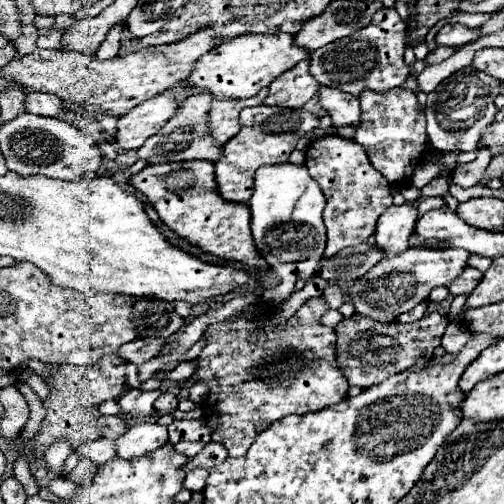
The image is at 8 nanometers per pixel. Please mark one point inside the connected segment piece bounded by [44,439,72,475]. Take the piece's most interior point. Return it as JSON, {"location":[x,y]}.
{"location":[54,457]}

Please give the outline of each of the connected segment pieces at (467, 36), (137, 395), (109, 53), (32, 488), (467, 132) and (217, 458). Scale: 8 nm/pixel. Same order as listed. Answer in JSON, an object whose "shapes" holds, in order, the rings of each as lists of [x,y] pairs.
{"shapes":[[[[444,25],[436,37],[434,37],[434,43],[436,45],[464,45],[468,41],[474,41],[478,37],[476,29],[468,29],[464,25]]],[[[130,389],[126,391],[120,399],[120,419],[138,419],[144,415],[152,415],[154,410],[154,399],[160,395],[160,391],[138,391],[138,389]]],[[[120,21],[120,25],[116,25],[116,27],[112,27],[108,31],[108,37],[96,52],[96,56],[99,59],[108,60],[118,55],[122,31],[124,31],[124,21]]],[[[20,452],[20,457],[14,465],[14,476],[24,485],[26,495],[38,495],[40,487],[36,483],[36,479],[32,477],[30,472],[29,462],[23,452]]],[[[472,65],[466,71],[458,71],[444,81],[438,83],[438,87],[428,93],[426,101],[426,119],[428,119],[428,139],[430,143],[446,151],[472,151],[480,143],[480,133],[492,125],[492,119],[498,113],[498,107],[494,105],[496,95],[500,95],[500,81],[494,77],[488,77],[484,71],[472,69]]],[[[210,441],[196,457],[192,457],[192,459],[188,461],[188,465],[184,465],[184,469],[186,469],[186,471],[192,471],[192,469],[196,469],[196,467],[212,469],[212,467],[220,465],[226,457],[228,457],[228,451],[224,449],[224,445]]]]}

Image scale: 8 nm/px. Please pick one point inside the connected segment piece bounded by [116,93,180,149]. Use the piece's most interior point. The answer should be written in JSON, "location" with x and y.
{"location":[134,128]}

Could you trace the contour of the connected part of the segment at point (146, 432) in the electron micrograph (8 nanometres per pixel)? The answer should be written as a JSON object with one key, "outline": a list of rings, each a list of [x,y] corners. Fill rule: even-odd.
{"outline":[[[136,423],[130,425],[114,443],[116,443],[116,457],[132,459],[154,451],[162,443],[168,441],[168,431],[156,423]]]}

